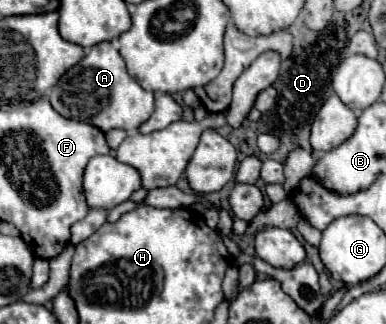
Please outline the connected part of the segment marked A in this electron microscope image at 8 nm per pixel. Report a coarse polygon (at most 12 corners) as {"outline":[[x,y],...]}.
{"outline":[[99,42],[51,88],[61,116],[129,134],[153,92]]}

